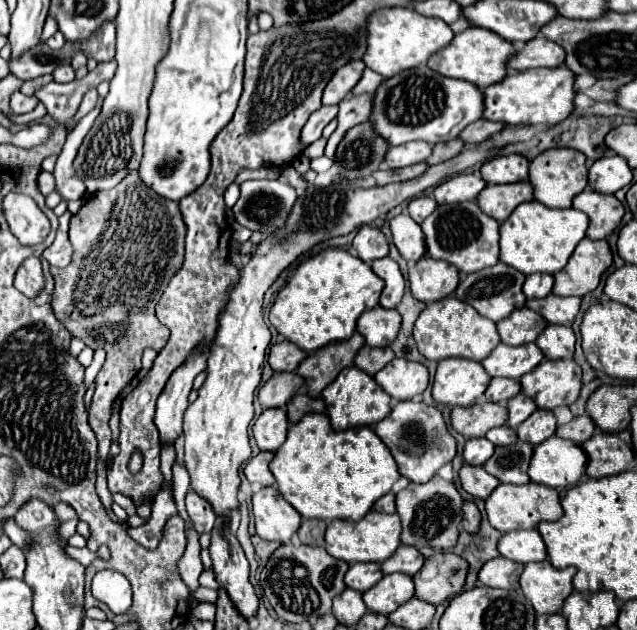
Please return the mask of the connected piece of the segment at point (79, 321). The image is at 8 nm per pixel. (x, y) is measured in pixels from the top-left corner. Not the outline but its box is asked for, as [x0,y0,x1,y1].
[51,170,186,458]

